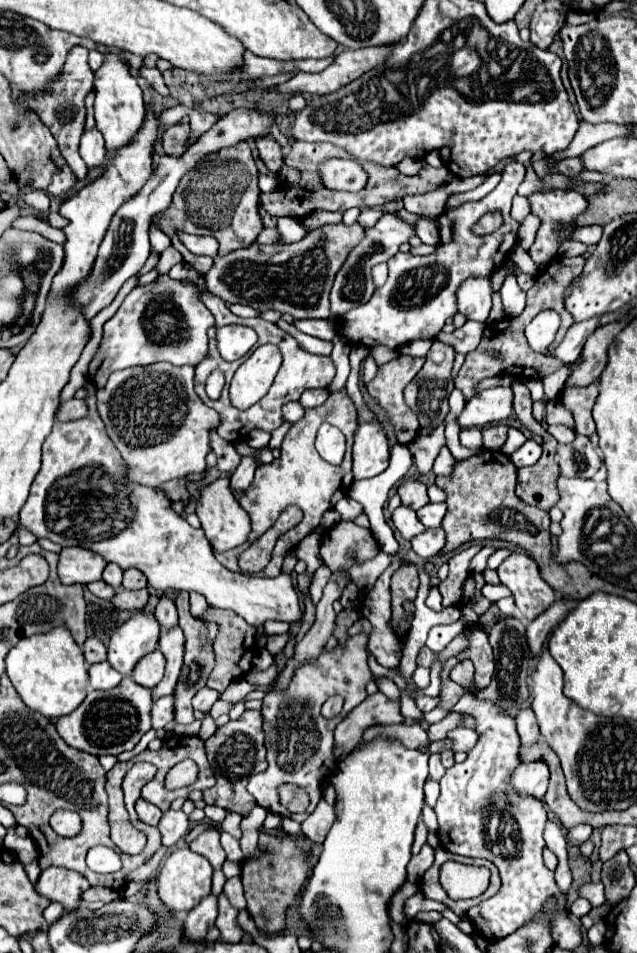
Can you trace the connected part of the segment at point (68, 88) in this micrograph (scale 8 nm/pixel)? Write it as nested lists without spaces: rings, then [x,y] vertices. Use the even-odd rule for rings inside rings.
[[[76,45],[68,53],[64,73],[60,75],[56,85],[50,85],[44,95],[22,97],[22,105],[34,109],[38,113],[40,121],[44,121],[44,125],[50,127],[52,135],[56,137],[56,141],[60,145],[60,151],[64,153],[64,159],[68,161],[70,169],[76,173],[78,179],[86,179],[86,175],[88,175],[88,167],[84,165],[82,157],[78,153],[78,145],[80,145],[80,137],[84,133],[84,97],[88,95],[88,89],[94,87],[92,81],[94,81],[94,71],[88,67],[88,49],[82,45]]]

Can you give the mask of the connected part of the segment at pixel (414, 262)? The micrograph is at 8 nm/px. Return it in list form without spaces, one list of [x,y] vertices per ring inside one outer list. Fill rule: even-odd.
[[[508,163],[502,171],[502,179],[492,193],[480,201],[468,201],[456,209],[444,211],[440,215],[440,243],[434,255],[418,257],[412,253],[396,253],[390,261],[388,281],[374,291],[366,305],[360,305],[344,317],[342,335],[350,343],[360,343],[366,347],[386,345],[390,349],[402,347],[416,339],[434,339],[448,317],[456,313],[456,289],[466,277],[486,277],[494,273],[502,261],[506,261],[510,247],[518,239],[518,223],[510,219],[512,197],[524,179],[524,165]],[[488,211],[502,211],[504,223],[500,229],[486,237],[478,237],[472,227]]]

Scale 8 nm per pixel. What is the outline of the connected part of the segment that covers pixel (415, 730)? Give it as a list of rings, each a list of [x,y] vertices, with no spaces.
[[[402,723],[400,725],[374,725],[366,731],[366,741],[372,741],[380,735],[400,739],[402,745],[406,745],[406,749],[420,749],[420,747],[430,745],[430,739],[420,725],[402,725]]]

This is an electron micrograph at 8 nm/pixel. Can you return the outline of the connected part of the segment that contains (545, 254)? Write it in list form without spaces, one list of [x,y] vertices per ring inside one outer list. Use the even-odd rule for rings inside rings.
[[[552,191],[552,193],[532,193],[526,197],[530,201],[530,207],[532,207],[532,213],[540,219],[540,227],[538,227],[538,233],[536,233],[536,241],[534,245],[530,247],[530,257],[534,259],[534,263],[538,265],[544,265],[548,263],[554,255],[558,255],[558,247],[562,245],[564,239],[570,239],[574,229],[576,229],[576,219],[578,215],[584,213],[584,209],[588,209],[588,199],[582,195],[582,193],[576,193],[576,191],[568,191],[568,193],[562,193],[562,191]]]

